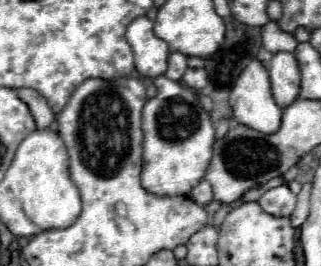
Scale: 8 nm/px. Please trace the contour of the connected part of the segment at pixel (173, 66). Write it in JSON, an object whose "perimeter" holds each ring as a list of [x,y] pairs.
{"perimeter":[[[172,52],[170,58],[168,58],[168,70],[166,70],[166,76],[170,80],[180,80],[182,74],[186,72],[188,68],[188,58],[184,54],[178,54],[178,52]]]}

